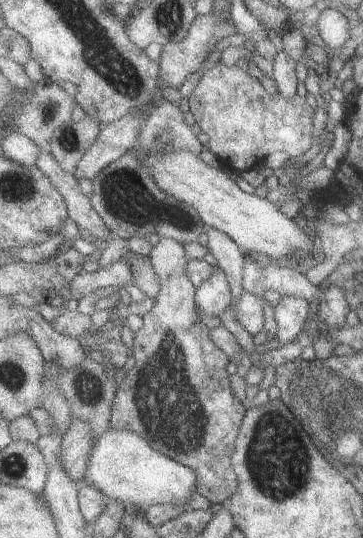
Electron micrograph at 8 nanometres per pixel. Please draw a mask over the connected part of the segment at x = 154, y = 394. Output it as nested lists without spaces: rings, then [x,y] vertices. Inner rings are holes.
[[[163,237],[154,247],[149,259],[161,281],[161,290],[156,303],[143,317],[143,327],[135,333],[134,346],[131,349],[135,364],[118,387],[110,429],[139,433],[160,453],[193,469],[198,477],[197,493],[212,504],[221,504],[229,501],[238,487],[237,475],[232,467],[232,456],[249,404],[238,401],[235,397],[231,375],[227,373],[230,358],[215,345],[211,329],[201,323],[196,313],[195,297],[198,288],[187,277],[189,259],[186,255],[186,245]]]

